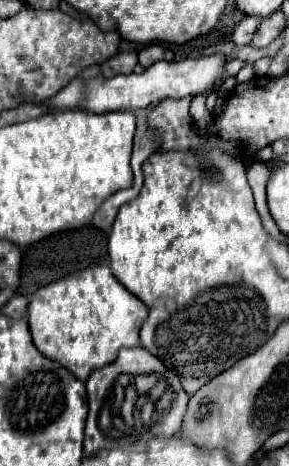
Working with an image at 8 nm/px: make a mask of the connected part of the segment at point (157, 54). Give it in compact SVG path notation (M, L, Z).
M152 44L152 46L148 46L148 48L142 48L140 54L138 54L138 60L140 60L140 64L142 64L144 68L148 68L150 64L154 64L154 62L158 62L158 60L162 60L162 58L164 58L164 48L158 46L158 44Z

